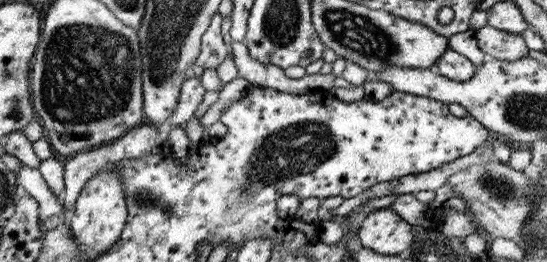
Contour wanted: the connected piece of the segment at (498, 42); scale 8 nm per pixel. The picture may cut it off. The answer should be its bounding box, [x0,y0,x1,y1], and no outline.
[475,25,528,61]

